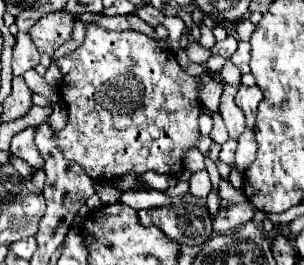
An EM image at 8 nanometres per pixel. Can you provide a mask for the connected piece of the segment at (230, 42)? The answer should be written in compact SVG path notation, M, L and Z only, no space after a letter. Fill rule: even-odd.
M228 36L226 40L222 40L222 42L216 42L216 46L211 48L210 51L212 55L218 54L218 56L222 56L222 58L230 58L232 54L234 54L234 50L238 48L238 40L236 38L232 38L232 36Z

